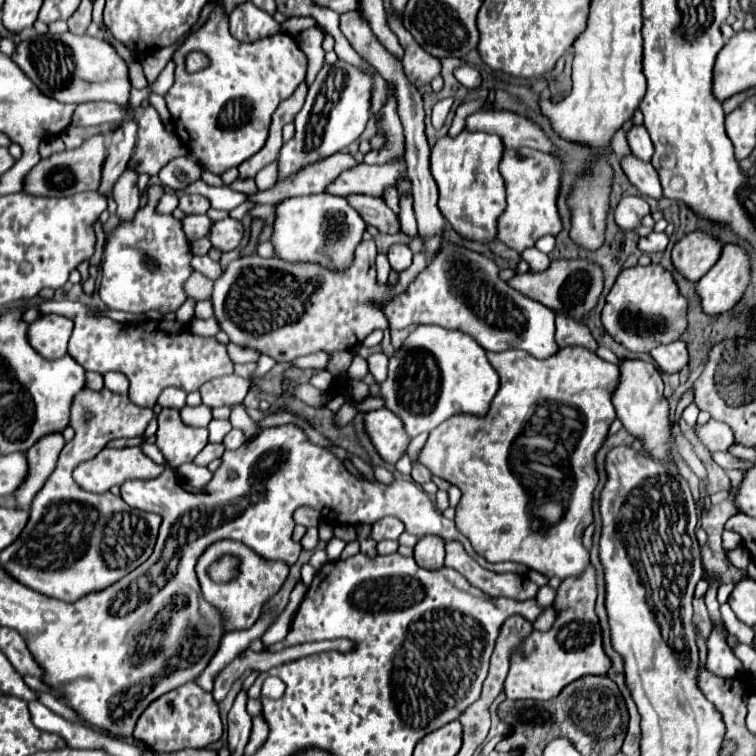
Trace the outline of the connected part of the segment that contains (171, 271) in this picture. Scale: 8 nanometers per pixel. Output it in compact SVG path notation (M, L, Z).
M152 184L148 190L148 204L142 206L130 224L118 224L104 246L104 266L100 298L112 310L130 314L146 314L156 310L160 314L176 312L188 298L184 282L194 272L190 266L192 246L182 230L182 222L172 214L158 214L156 204L162 196L162 186Z

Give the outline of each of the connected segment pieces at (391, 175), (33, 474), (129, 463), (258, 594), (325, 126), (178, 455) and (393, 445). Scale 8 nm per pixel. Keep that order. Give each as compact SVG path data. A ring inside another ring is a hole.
M388 162L380 166L356 164L344 170L334 182L330 182L324 192L334 196L348 196L348 194L382 196L382 190L388 184L396 184L404 176L404 170L406 166L402 162Z
M58 434L58 436L46 436L46 440L40 440L40 444L34 444L34 448L26 452L28 474L14 492L18 510L26 510L26 512L30 510L34 496L44 486L48 476L54 472L62 446L64 446L64 438L62 434Z
M104 448L98 456L74 468L74 480L90 492L106 492L126 480L156 478L164 472L160 464L150 460L142 448Z
M222 540L218 544L212 544L200 556L200 560L196 564L196 572L198 572L198 580L200 580L200 586L202 586L204 598L210 604L214 604L218 610L224 612L226 630L246 630L246 628L250 628L254 624L254 620L258 620L258 614L260 614L264 602L280 590L280 582L282 582L282 562L260 560L258 556L254 556L254 552L250 552L250 548L242 548L242 544L234 544L232 540ZM226 554L238 558L238 576L232 578L226 584L218 584L208 576L208 568L210 568L212 562L216 562L220 556L226 556Z
M336 60L336 64L324 64L308 90L306 104L296 114L294 138L280 150L280 178L290 176L290 172L296 172L314 160L320 160L320 156L330 156L338 150L344 150L354 140L358 140L370 118L372 90L374 80L366 70L356 68L344 60Z
M162 408L158 414L156 438L156 446L164 452L168 462L178 468L184 462L192 462L208 444L208 430L184 424L178 408Z
M388 408L368 412L366 430L368 430L376 450L380 452L380 456L386 462L396 464L406 454L410 438L404 430L402 420L398 416L394 416L394 412L390 412Z

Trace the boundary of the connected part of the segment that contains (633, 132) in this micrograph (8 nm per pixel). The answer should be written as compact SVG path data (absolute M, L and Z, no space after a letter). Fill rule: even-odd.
M634 124L628 134L626 134L628 146L632 150L632 154L636 154L640 160L650 160L650 156L654 154L654 146L650 142L650 136L644 128L644 124Z

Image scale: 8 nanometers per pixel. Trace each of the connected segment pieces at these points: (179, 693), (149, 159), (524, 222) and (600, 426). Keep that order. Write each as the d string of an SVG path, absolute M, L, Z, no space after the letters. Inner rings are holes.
M190 682L170 690L162 698L156 698L140 714L134 738L144 742L154 752L178 752L184 748L206 748L208 744L220 740L222 730L218 704L214 702L212 694L202 690L196 682Z
M148 106L138 116L138 142L130 158L130 168L136 174L148 174L154 178L170 156L184 156L186 146L178 136L168 132L154 106Z
M516 148L504 152L504 158L500 162L500 174L506 180L506 208L498 218L496 228L498 238L506 246L514 248L516 252L522 252L524 248L534 246L540 236L557 236L562 230L562 218L556 204L560 194L562 170L562 162L552 154L544 154L532 148Z
M582 346L560 348L544 360L522 350L488 352L488 360L500 376L500 390L490 410L484 416L454 414L442 422L429 433L420 460L434 476L462 490L462 500L456 506L456 524L480 556L488 562L522 562L548 578L558 576L564 580L582 572L588 564L582 534L594 520L592 500L598 484L596 452L608 436L608 426L616 420L610 396L618 386L618 366Z

